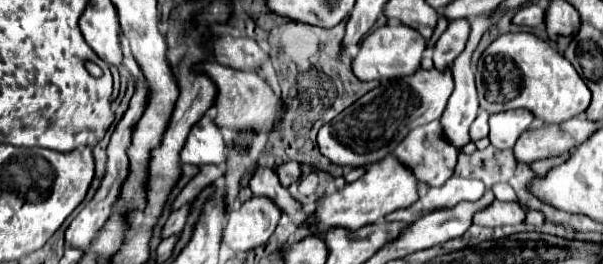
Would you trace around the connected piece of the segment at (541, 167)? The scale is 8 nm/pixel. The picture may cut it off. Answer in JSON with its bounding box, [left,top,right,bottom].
[529,150,573,178]

